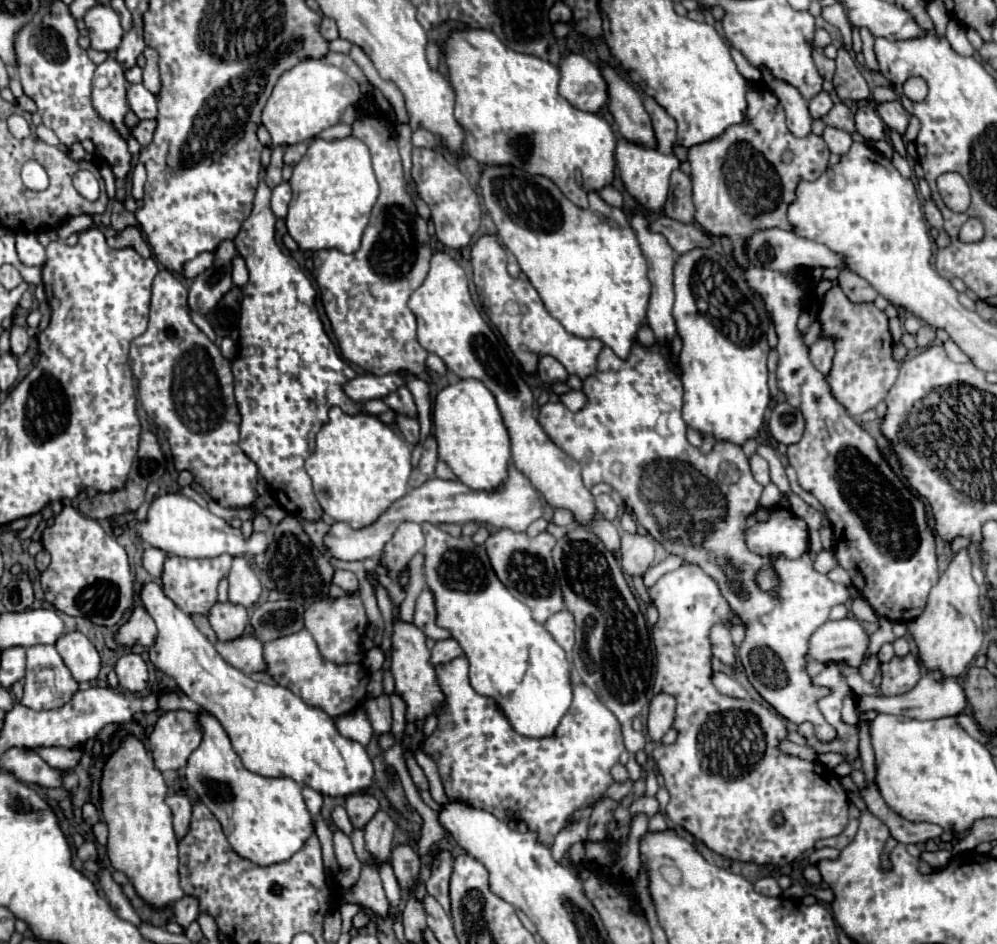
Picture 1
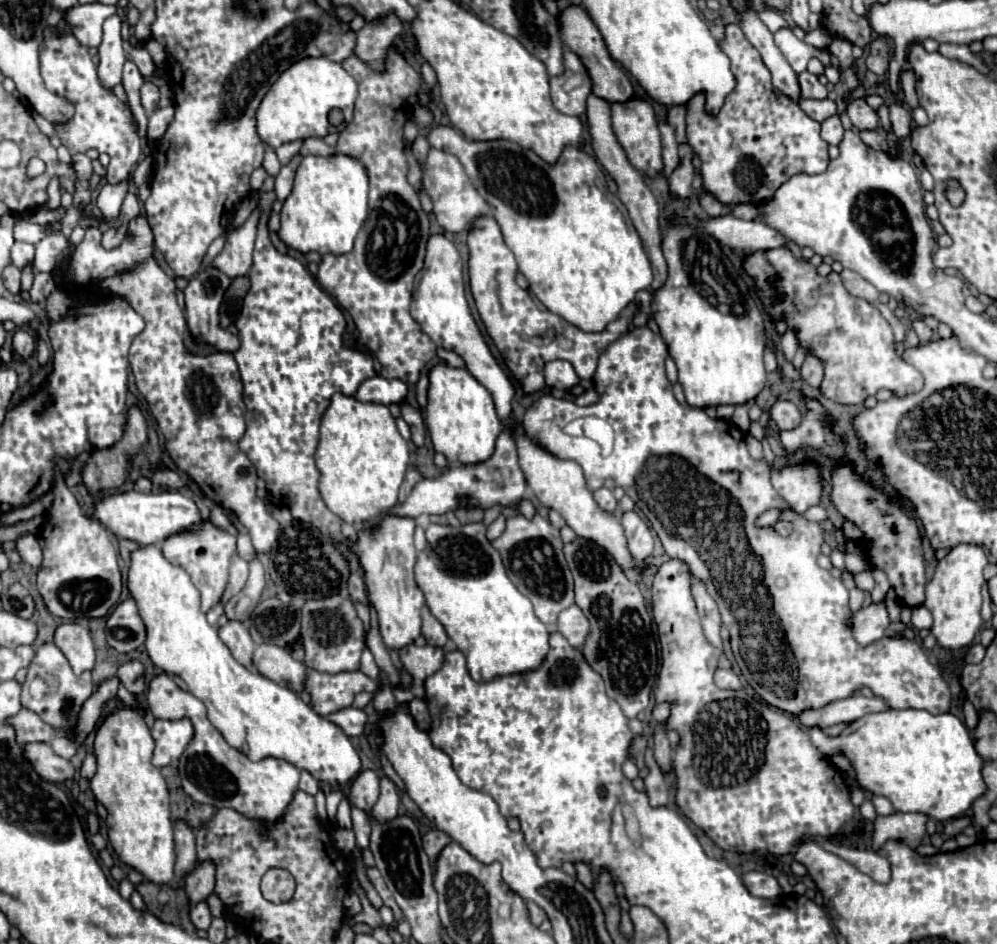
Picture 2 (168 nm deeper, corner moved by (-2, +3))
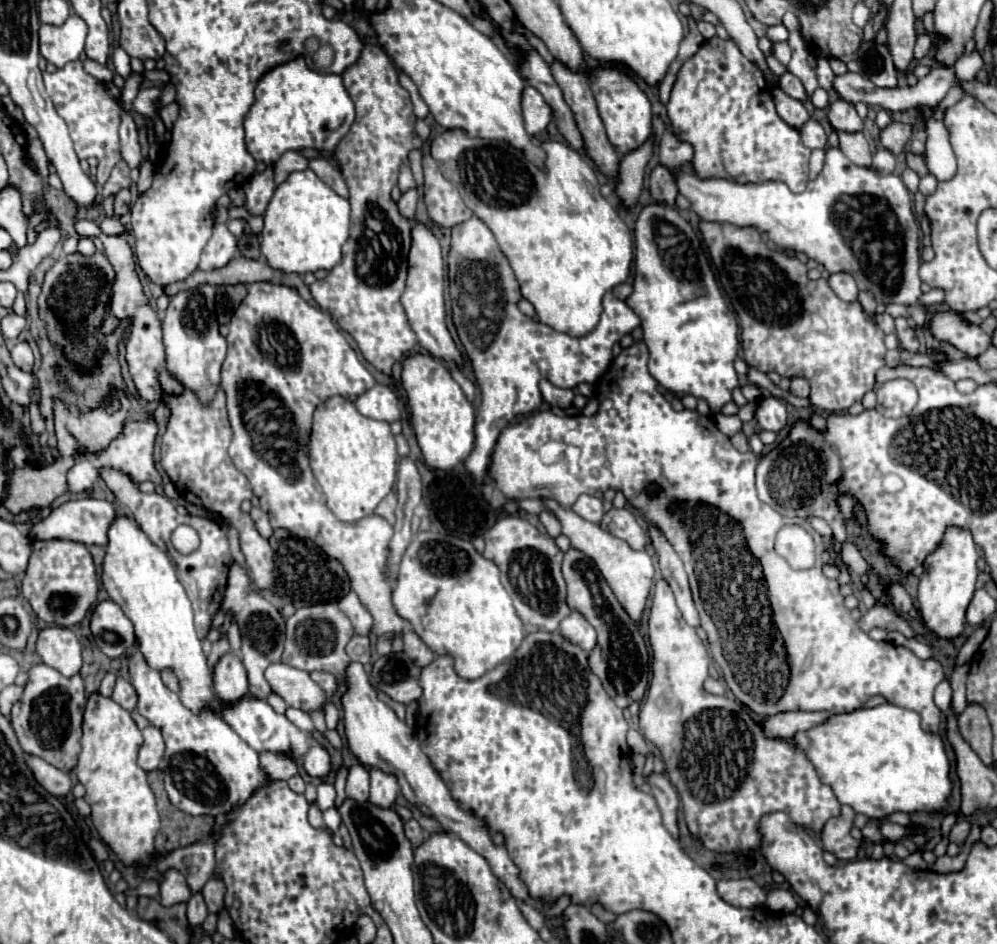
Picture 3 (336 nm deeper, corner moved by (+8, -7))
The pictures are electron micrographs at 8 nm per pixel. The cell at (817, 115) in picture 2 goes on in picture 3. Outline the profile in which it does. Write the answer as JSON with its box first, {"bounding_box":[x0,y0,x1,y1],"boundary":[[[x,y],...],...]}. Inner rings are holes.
{"bounding_box":[772,86,810,128],"boundary":[[[778,86],[772,88],[772,98],[774,98],[774,106],[776,106],[778,116],[786,124],[790,124],[792,128],[800,128],[810,118],[808,112],[806,112],[806,108],[802,106],[802,102],[786,96]]]}

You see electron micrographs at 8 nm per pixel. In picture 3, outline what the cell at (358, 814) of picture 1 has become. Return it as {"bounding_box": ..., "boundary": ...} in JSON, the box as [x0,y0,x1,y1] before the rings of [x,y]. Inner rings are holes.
{"bounding_box":[346,764,370,802],"boundary":[[[362,764],[350,766],[348,772],[348,782],[346,782],[346,796],[358,802],[368,800],[368,786],[370,786],[370,774],[368,768]]]}

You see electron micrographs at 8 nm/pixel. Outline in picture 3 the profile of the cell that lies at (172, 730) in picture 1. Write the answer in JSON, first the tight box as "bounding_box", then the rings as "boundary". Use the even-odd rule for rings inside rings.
{"bounding_box":[138,726,164,772],"boundary":[[[148,726],[142,730],[144,736],[144,744],[138,752],[138,766],[146,772],[152,772],[158,768],[160,760],[162,760],[162,752],[164,752],[164,740],[158,728]]]}

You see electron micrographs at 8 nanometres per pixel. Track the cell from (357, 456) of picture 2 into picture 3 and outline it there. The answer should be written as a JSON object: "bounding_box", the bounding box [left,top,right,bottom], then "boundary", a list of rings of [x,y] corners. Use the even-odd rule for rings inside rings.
{"bounding_box":[310,396,396,522],"boundary":[[[332,396],[318,404],[310,436],[310,468],[326,494],[328,508],[344,522],[372,514],[396,480],[396,440],[388,422],[362,416],[354,402]]]}

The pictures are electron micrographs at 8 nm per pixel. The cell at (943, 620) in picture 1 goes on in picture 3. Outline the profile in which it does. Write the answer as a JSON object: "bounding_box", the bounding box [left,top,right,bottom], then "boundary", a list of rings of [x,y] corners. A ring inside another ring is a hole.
{"bounding_box":[918,526,978,638],"boundary":[[[948,526],[942,542],[924,560],[924,574],[918,586],[918,608],[924,624],[940,638],[956,638],[966,626],[966,608],[976,590],[978,550],[972,534],[966,528]]]}

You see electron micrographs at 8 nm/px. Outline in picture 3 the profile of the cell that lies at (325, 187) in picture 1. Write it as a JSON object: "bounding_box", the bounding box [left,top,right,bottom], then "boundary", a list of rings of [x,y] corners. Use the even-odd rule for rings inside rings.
{"bounding_box":[260,170,350,274],"boundary":[[[312,170],[292,172],[274,192],[266,212],[264,212],[264,228],[260,232],[260,250],[266,258],[266,262],[282,272],[296,272],[296,274],[308,274],[316,272],[320,268],[330,270],[340,262],[340,250],[342,244],[348,240],[350,230],[350,204],[348,200],[340,198],[336,192],[332,192]]]}

